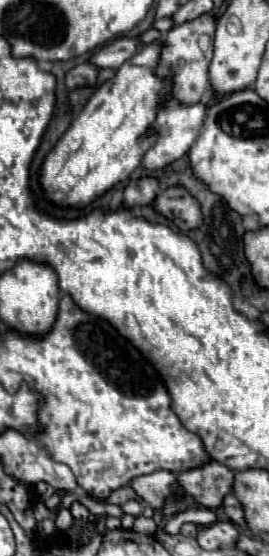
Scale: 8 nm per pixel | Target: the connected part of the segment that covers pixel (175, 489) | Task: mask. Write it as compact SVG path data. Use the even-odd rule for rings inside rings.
M155 471L149 475L141 475L129 481L129 487L137 493L139 499L145 501L147 507L155 511L163 511L165 501L181 501L185 491L181 489L177 475L171 471Z

